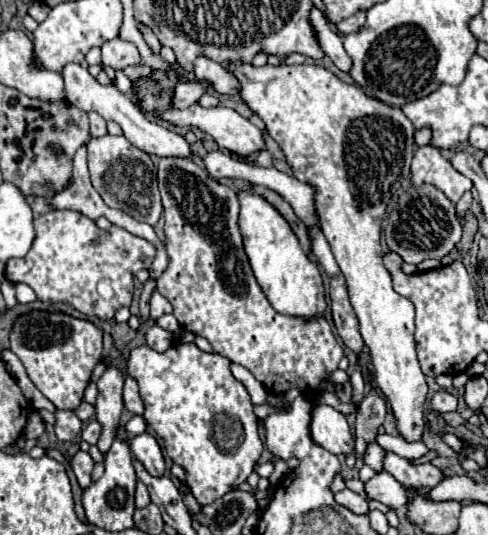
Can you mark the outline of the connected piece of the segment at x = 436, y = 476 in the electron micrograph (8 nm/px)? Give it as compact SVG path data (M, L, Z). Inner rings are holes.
M385 451L383 469L403 485L421 485L421 489L429 489L429 485L437 485L437 481L441 481L443 477L443 473L431 463L417 465L391 451Z

